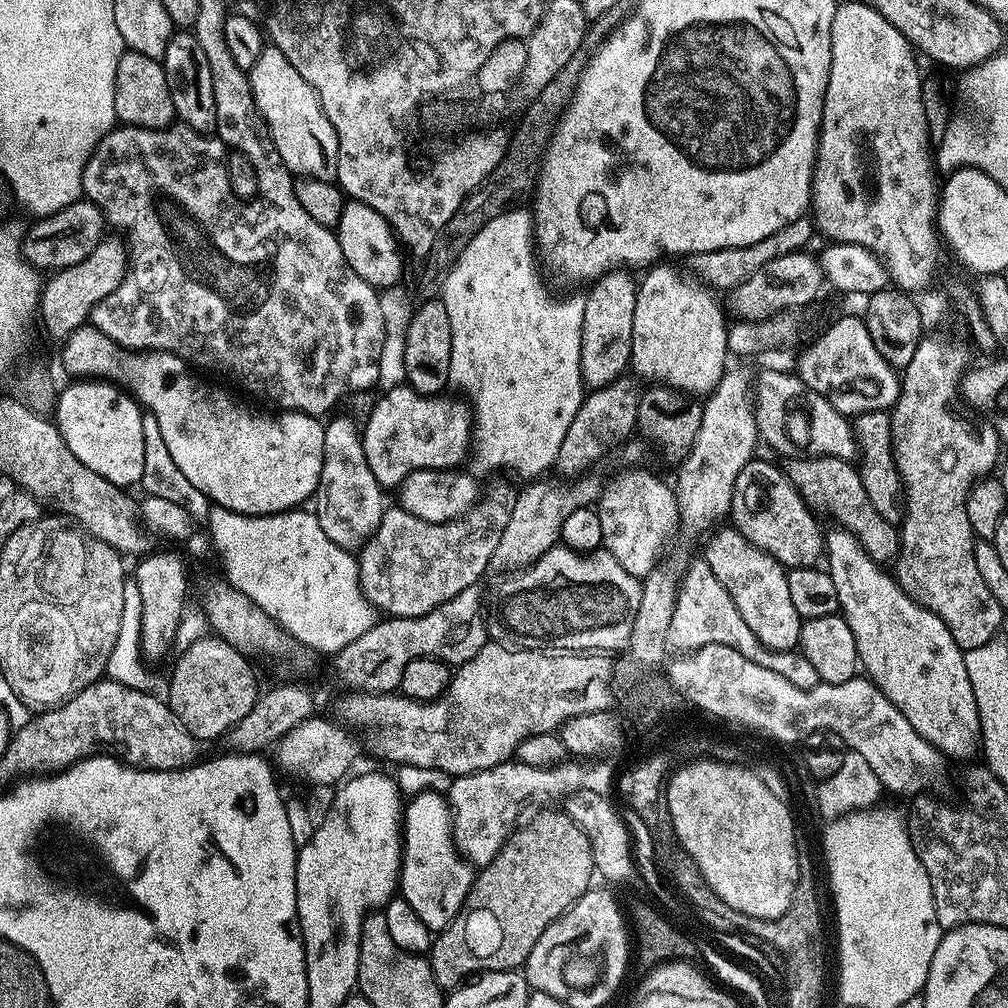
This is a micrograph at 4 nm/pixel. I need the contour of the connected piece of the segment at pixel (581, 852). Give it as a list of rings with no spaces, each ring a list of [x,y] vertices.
[[[558,810],[558,812],[540,812],[529,824],[523,824],[524,823],[521,823],[519,827],[513,831],[496,857],[494,857],[489,864],[483,865],[483,867],[475,873],[472,888],[469,890],[468,897],[460,908],[458,915],[456,915],[445,928],[439,929],[439,931],[435,933],[432,946],[426,953],[426,959],[428,965],[432,967],[432,973],[440,988],[445,990],[455,989],[477,974],[486,972],[510,972],[523,969],[526,958],[530,954],[530,950],[534,950],[534,942],[538,942],[538,938],[542,938],[546,926],[550,926],[550,922],[557,920],[583,892],[588,891],[590,887],[590,881],[588,881],[588,879],[594,876],[590,842],[587,840],[587,835],[571,820],[567,813],[564,810]]]

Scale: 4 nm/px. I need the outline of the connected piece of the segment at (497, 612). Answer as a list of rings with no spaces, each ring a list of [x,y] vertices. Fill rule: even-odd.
[[[557,546],[546,550],[539,556],[533,564],[527,565],[520,570],[512,570],[504,576],[492,588],[492,593],[486,596],[486,627],[489,637],[493,641],[500,642],[505,639],[504,635],[509,632],[512,636],[517,636],[520,642],[535,642],[540,646],[547,646],[552,650],[563,650],[566,652],[588,652],[589,650],[599,650],[601,653],[611,653],[611,648],[623,649],[628,643],[630,634],[634,630],[634,618],[638,614],[638,602],[640,601],[641,581],[635,576],[631,576],[622,566],[618,566],[618,558],[614,558],[610,553],[603,550],[585,552],[583,554],[575,552],[572,548]]]

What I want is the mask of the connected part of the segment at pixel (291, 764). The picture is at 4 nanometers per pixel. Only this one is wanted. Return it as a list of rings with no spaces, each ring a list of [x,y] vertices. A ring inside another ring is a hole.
[[[314,714],[281,736],[274,745],[275,767],[281,773],[289,772],[300,780],[310,780],[314,784],[335,785],[343,781],[349,775],[348,767],[356,760],[356,740],[343,723],[333,720],[323,720],[320,714]]]

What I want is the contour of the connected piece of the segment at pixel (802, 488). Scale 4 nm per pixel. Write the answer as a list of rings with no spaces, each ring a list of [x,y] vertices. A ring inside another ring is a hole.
[[[836,456],[792,458],[787,461],[786,475],[788,481],[800,491],[800,497],[809,508],[825,508],[836,519],[833,521],[839,527],[859,536],[860,545],[877,564],[884,566],[887,565],[887,560],[892,562],[899,557],[899,527],[886,522],[886,518],[882,518],[878,510],[874,510],[874,502],[870,502],[870,494],[866,494],[866,486],[862,486],[862,478],[855,463],[840,460]]]

